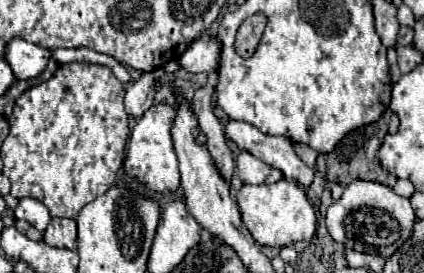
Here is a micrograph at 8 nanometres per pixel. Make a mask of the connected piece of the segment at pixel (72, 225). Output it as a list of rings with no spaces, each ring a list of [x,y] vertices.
[[[52,219],[44,231],[44,243],[58,249],[76,251],[76,221],[74,219]]]

